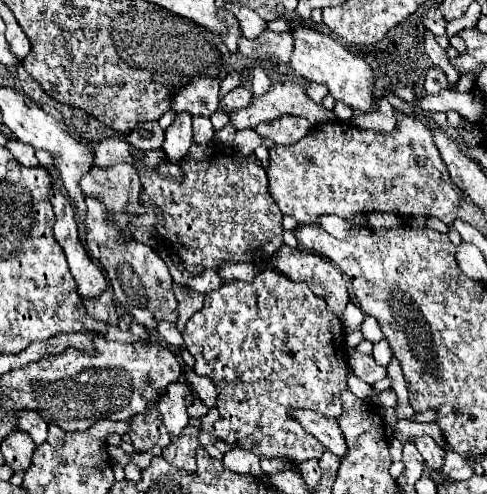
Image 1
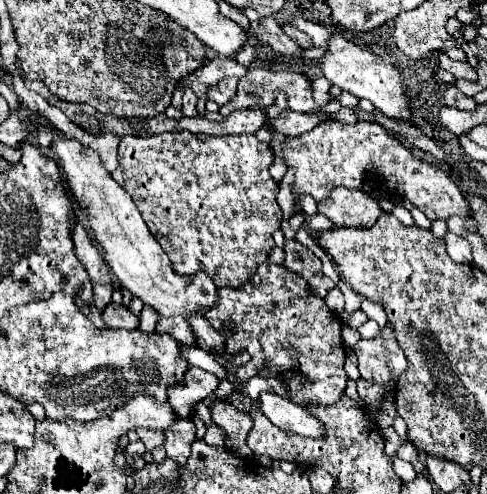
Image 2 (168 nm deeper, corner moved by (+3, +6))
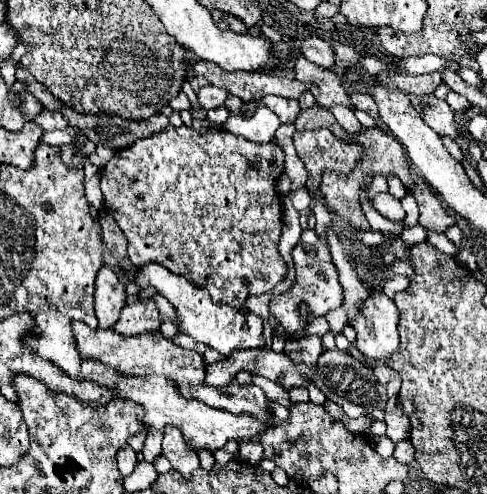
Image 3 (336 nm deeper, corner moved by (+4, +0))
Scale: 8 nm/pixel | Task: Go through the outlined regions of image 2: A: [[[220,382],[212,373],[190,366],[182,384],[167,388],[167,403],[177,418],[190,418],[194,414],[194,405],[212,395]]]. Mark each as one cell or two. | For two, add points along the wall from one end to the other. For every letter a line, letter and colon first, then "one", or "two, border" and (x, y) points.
A: one

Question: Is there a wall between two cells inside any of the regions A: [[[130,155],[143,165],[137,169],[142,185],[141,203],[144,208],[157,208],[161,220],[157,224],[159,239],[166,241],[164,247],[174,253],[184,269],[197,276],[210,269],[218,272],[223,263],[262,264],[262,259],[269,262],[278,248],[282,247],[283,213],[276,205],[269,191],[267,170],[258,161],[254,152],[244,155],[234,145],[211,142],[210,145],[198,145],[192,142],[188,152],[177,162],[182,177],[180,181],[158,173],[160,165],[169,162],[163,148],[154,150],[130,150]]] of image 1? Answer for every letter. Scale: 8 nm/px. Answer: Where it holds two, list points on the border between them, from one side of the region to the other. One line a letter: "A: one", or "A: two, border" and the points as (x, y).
A: one

